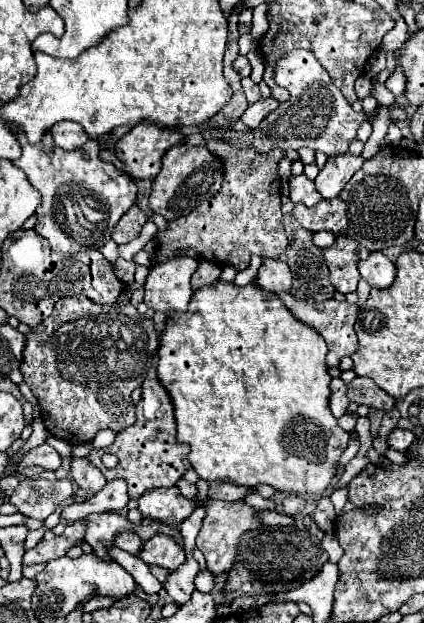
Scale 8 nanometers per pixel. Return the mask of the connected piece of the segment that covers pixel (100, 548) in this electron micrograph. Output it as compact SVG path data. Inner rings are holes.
M101 513L87 517L87 537L85 541L93 547L95 555L103 561L113 561L109 555L109 547L113 547L113 539L117 533L133 531L135 525L119 513Z

